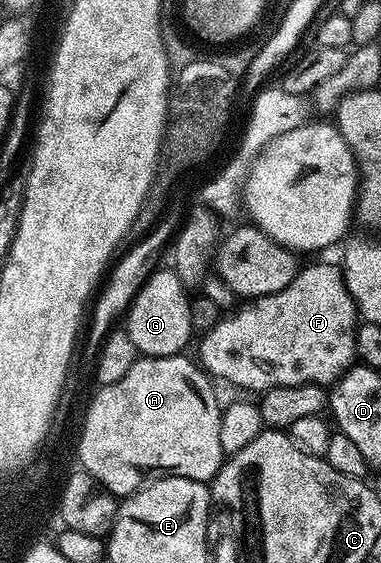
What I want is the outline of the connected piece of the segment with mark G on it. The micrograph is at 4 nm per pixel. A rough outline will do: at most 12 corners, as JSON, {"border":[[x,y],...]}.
{"border":[[174,269],[152,272],[125,314],[136,351],[183,354],[191,301]]}

